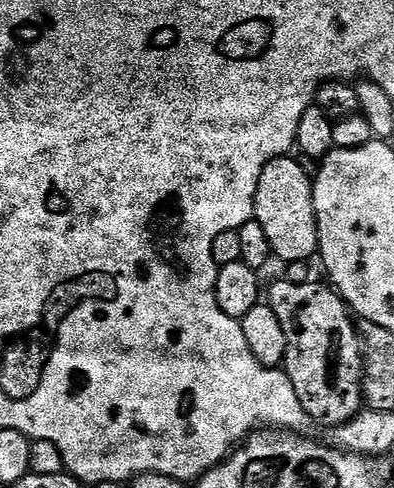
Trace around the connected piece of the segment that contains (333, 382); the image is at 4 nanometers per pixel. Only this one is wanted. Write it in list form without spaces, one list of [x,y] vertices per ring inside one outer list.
[[[280,280],[268,287],[267,304],[283,324],[287,352],[283,369],[307,412],[310,423],[328,428],[343,426],[363,410],[363,375],[365,359],[361,353],[361,336],[351,311],[341,295],[328,284],[320,286],[310,280],[301,286]]]

